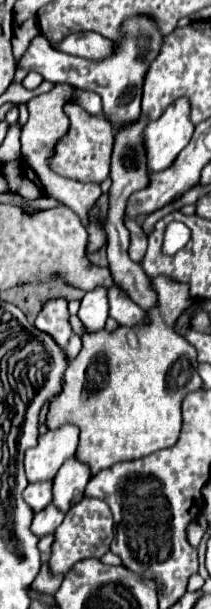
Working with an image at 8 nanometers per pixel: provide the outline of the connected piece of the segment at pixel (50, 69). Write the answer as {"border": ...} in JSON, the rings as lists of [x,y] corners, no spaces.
{"border":[[[149,18],[127,20],[125,22],[125,32],[127,32],[127,38],[117,42],[117,48],[115,48],[113,56],[109,56],[101,62],[91,62],[91,60],[85,60],[85,58],[69,56],[65,52],[59,52],[59,50],[51,48],[51,44],[43,36],[35,36],[25,50],[25,54],[21,56],[19,68],[35,70],[45,80],[51,80],[55,84],[71,84],[71,86],[81,88],[81,90],[97,92],[103,100],[103,112],[115,128],[133,124],[141,116],[143,76],[145,76],[149,64],[153,62],[153,56],[157,56],[163,36],[157,32],[155,24]]]}

